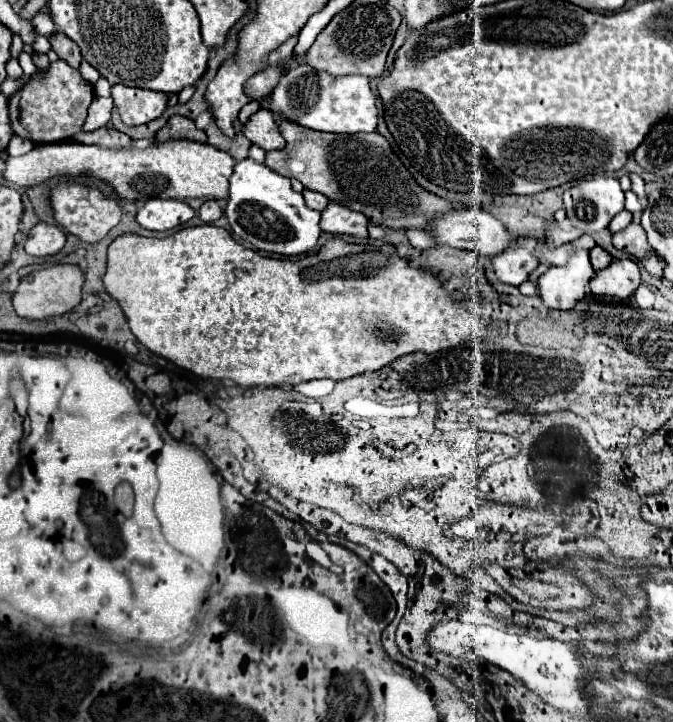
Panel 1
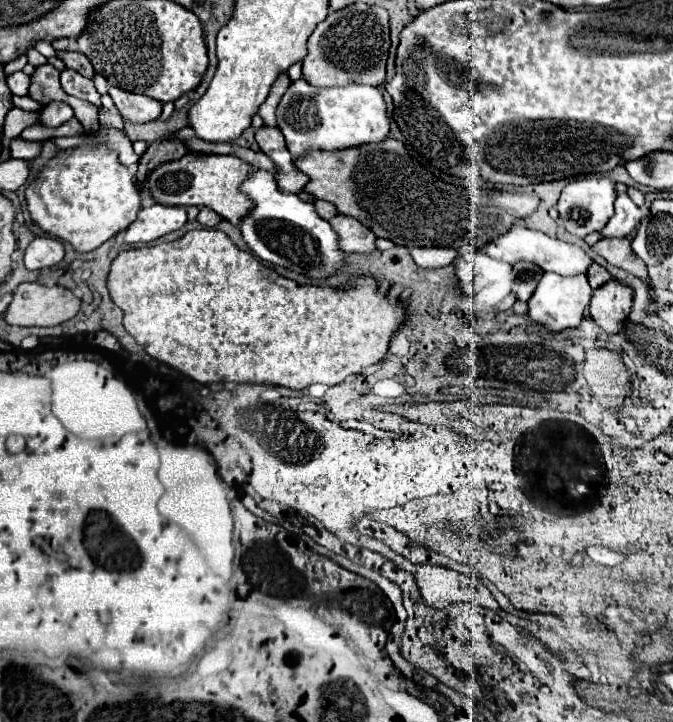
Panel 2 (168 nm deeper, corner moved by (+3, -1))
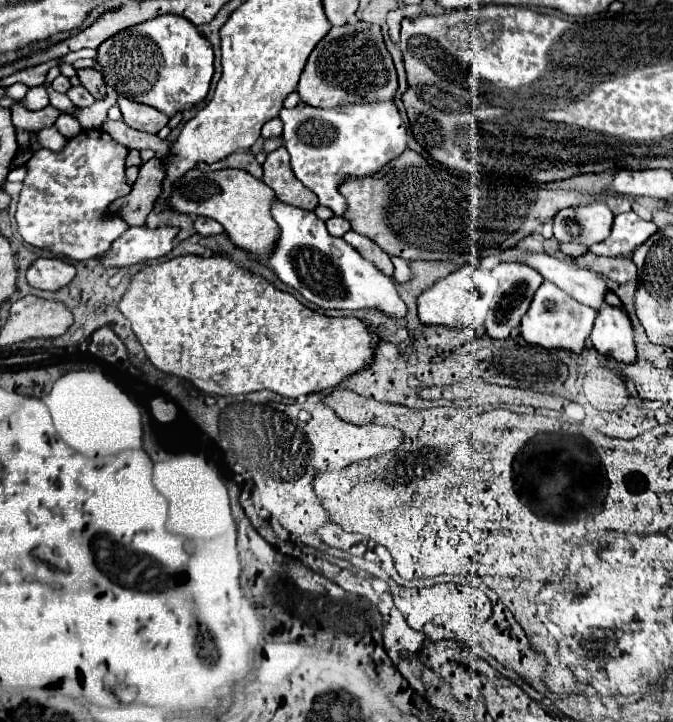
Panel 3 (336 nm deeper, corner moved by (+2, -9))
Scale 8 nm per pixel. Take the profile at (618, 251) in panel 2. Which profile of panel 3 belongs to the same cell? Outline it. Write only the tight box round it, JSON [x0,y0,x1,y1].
[577,254,637,284]

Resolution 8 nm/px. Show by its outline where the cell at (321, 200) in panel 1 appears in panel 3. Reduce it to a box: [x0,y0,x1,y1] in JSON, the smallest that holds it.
[325,216,351,236]

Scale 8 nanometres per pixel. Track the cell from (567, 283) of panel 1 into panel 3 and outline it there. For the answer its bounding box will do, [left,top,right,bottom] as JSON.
[521,282,595,352]

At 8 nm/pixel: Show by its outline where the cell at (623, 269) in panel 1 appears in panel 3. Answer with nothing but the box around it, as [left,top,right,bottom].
[591,304,635,362]

